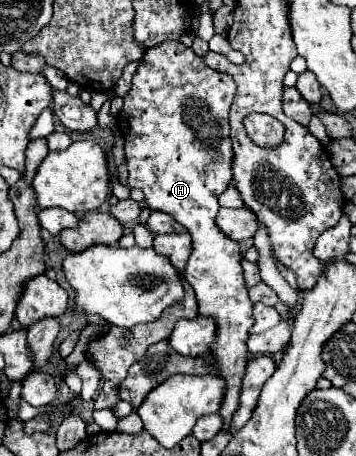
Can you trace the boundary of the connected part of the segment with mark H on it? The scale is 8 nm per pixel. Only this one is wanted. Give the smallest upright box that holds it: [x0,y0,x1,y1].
[117,41,253,431]

